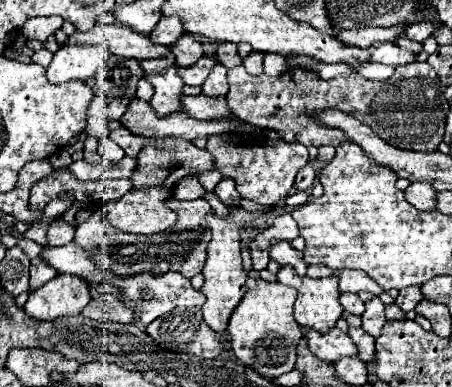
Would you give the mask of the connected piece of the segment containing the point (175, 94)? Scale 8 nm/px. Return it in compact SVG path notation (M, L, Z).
M174 65L168 67L164 73L146 73L144 79L148 79L154 87L154 95L150 99L150 105L154 107L154 111L160 117L176 113L182 109L180 95L182 95L184 81L180 79Z

